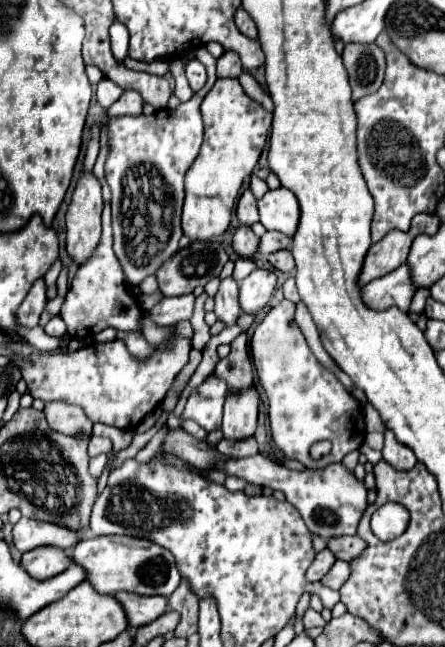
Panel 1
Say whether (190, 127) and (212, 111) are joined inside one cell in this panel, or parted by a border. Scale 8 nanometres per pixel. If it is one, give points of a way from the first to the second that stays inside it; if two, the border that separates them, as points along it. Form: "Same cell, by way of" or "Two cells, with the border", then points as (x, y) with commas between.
Two cells, with the border (184, 182), (187, 171), (191, 167), (192, 162), (197, 158), (203, 142), (204, 125), (200, 106), (205, 95), (213, 88), (218, 78)

